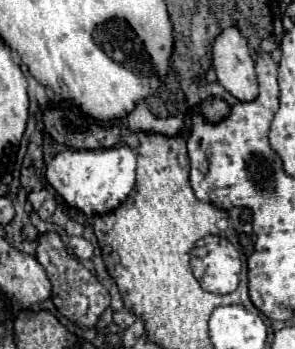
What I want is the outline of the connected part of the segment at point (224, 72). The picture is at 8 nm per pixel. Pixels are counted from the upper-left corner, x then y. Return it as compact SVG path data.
M227 27L213 43L213 69L219 83L239 101L257 97L257 77L245 37L237 27Z

